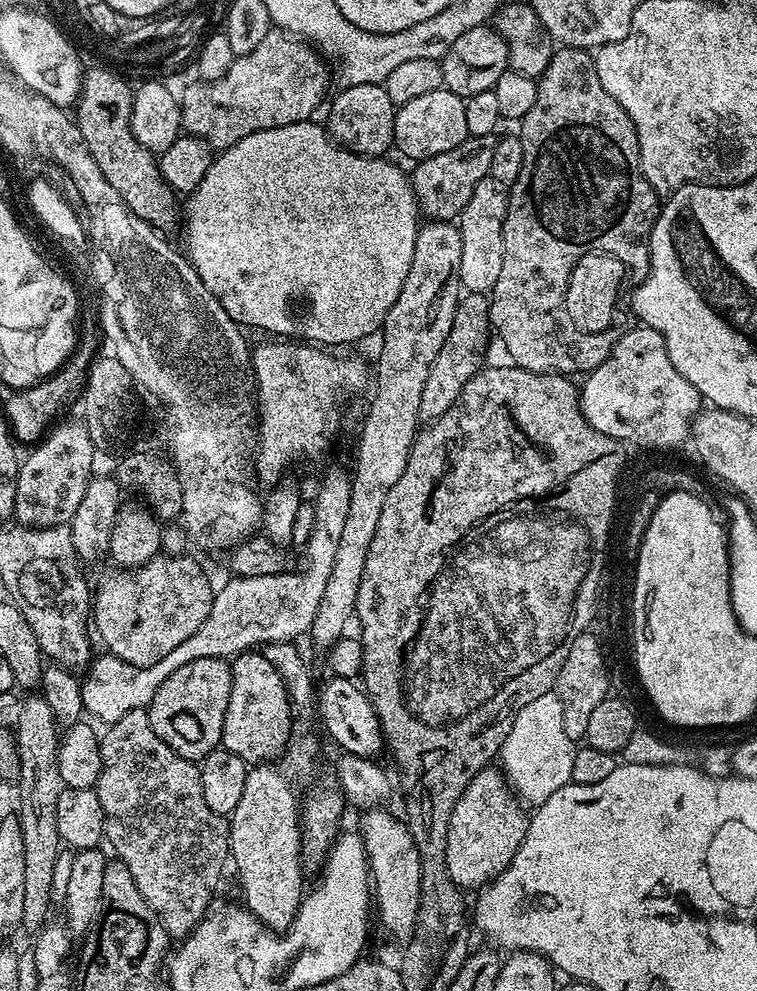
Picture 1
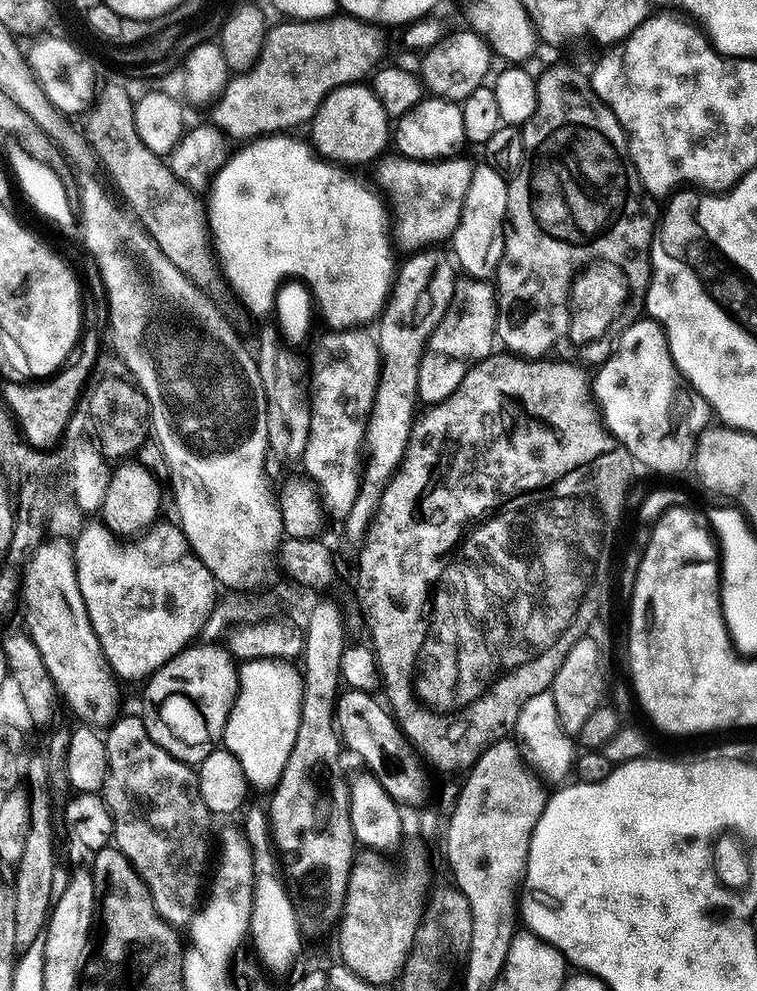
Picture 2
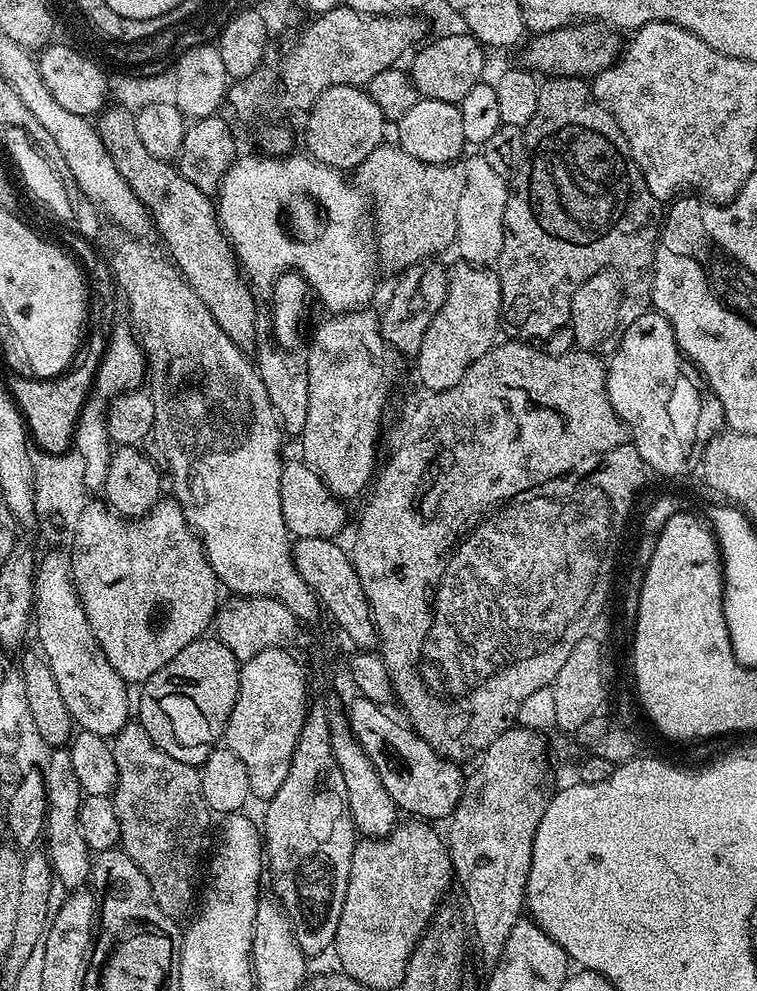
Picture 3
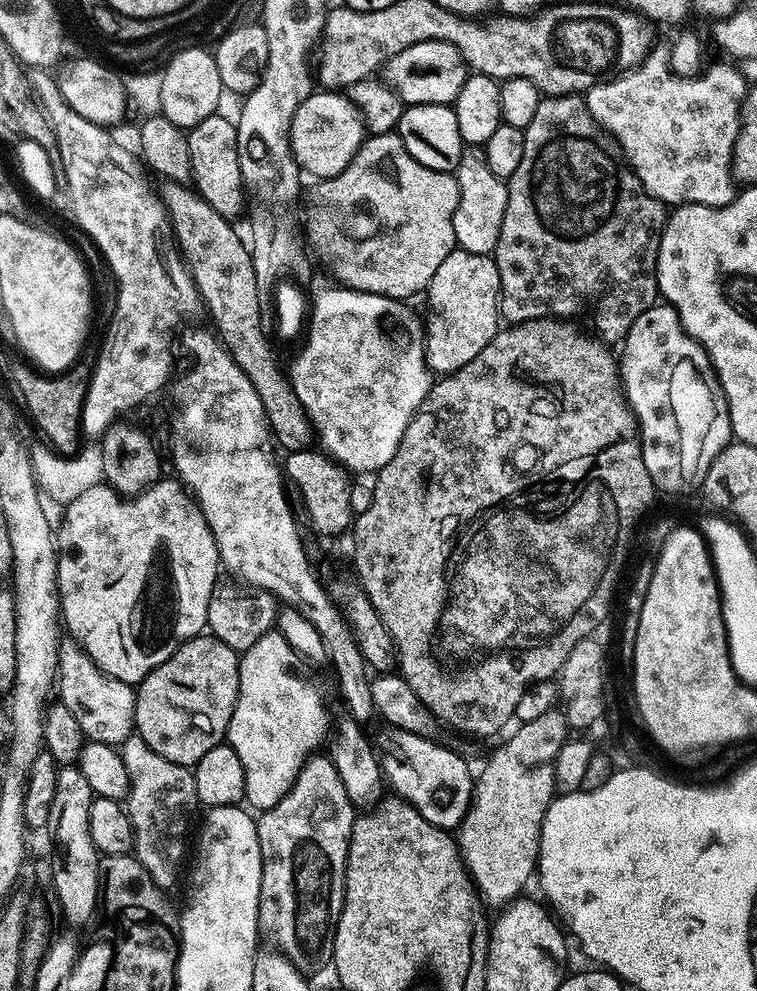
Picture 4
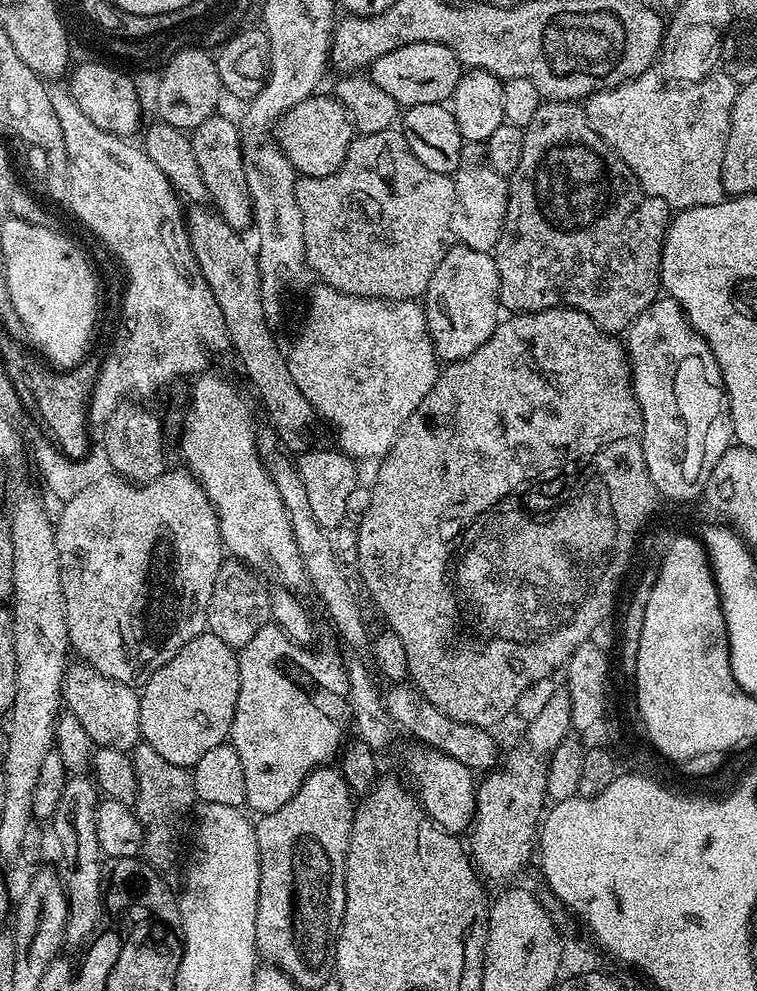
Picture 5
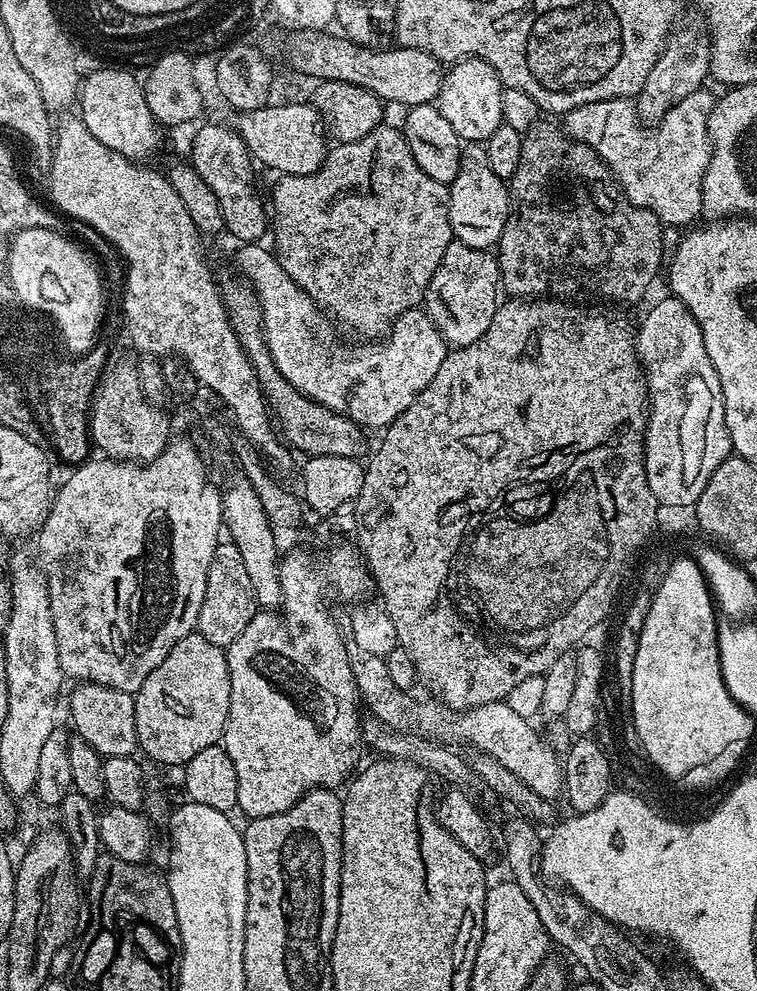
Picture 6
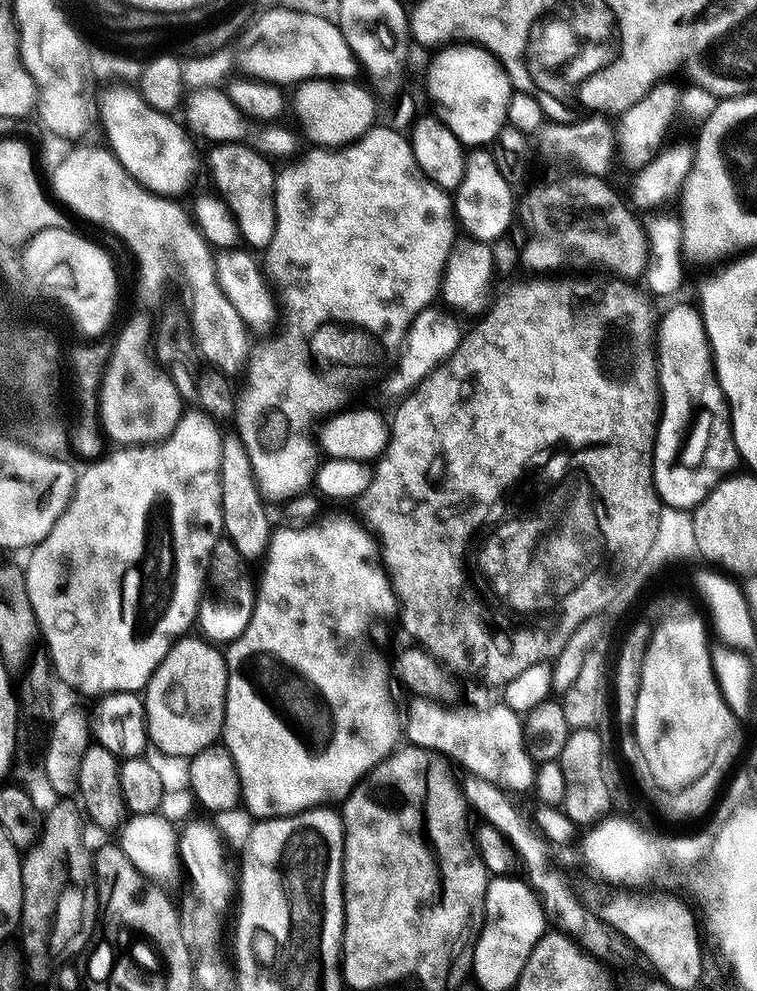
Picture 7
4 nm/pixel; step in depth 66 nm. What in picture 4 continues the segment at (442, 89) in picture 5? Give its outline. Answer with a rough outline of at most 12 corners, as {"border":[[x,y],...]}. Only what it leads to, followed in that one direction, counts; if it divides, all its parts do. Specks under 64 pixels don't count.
{"border":[[445,40],[388,60],[385,81],[407,105],[451,105],[470,70]]}

